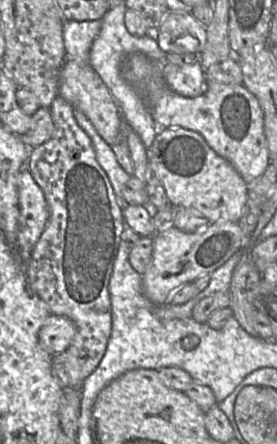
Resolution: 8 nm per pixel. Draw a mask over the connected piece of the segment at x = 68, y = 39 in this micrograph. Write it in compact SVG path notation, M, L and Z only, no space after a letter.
M101 20L63 21L62 36L67 58L89 63L89 52L101 25Z

